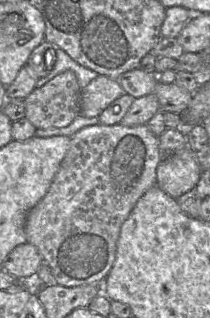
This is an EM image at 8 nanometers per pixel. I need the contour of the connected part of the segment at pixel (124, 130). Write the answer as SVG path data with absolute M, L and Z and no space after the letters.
M120 123L114 125L90 125L80 129L70 138L70 147L62 160L59 170L46 195L29 211L27 215L25 223L26 238L28 243L33 244L39 250L43 261L51 268L56 284L65 287L103 284L103 281L106 279L115 262L117 242L122 224L128 218L139 198L156 185L156 170L163 158L163 154L159 148L158 136L154 135L145 124L137 126L124 126Z

